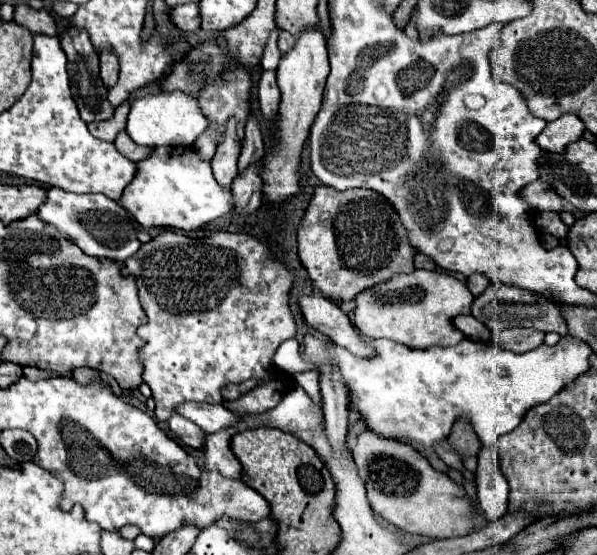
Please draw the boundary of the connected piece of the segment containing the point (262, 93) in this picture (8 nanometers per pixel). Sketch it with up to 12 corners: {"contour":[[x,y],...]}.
{"contour":[[263,71],[257,97],[263,117],[273,121],[281,91],[275,71]]}

